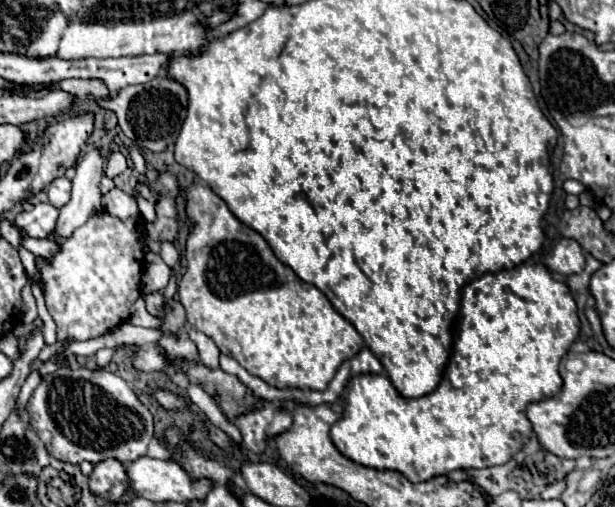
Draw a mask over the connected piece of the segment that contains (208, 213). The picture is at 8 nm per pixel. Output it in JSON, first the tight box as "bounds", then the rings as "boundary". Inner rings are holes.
{"bounds":[178,184,364,390],"boundary":[[[190,184],[186,190],[186,216],[192,222],[192,230],[186,240],[186,274],[178,284],[178,296],[188,312],[188,322],[216,342],[222,354],[232,356],[252,376],[262,378],[276,388],[310,388],[326,390],[334,378],[338,366],[344,360],[354,358],[364,340],[356,328],[342,318],[330,304],[330,300],[312,284],[300,280],[294,270],[282,264],[268,242],[252,228],[242,224],[204,184]]]}

